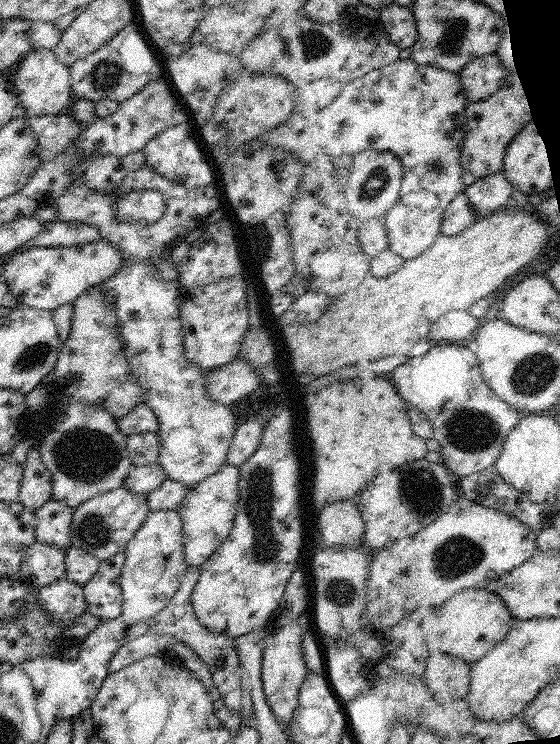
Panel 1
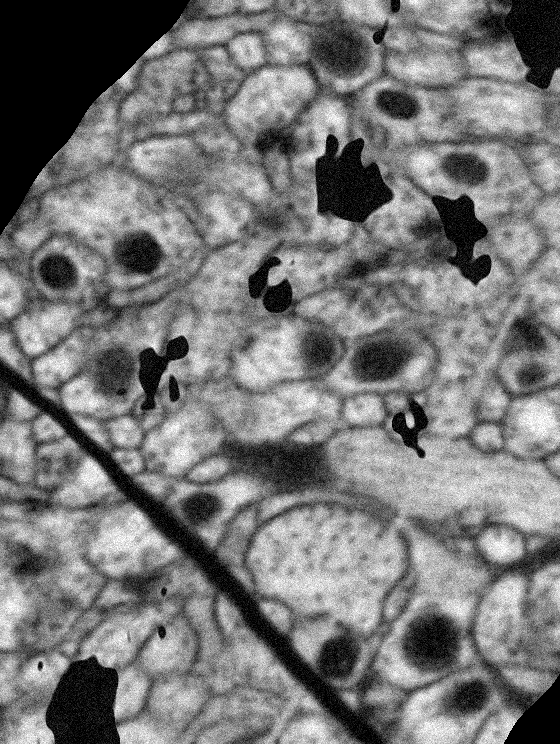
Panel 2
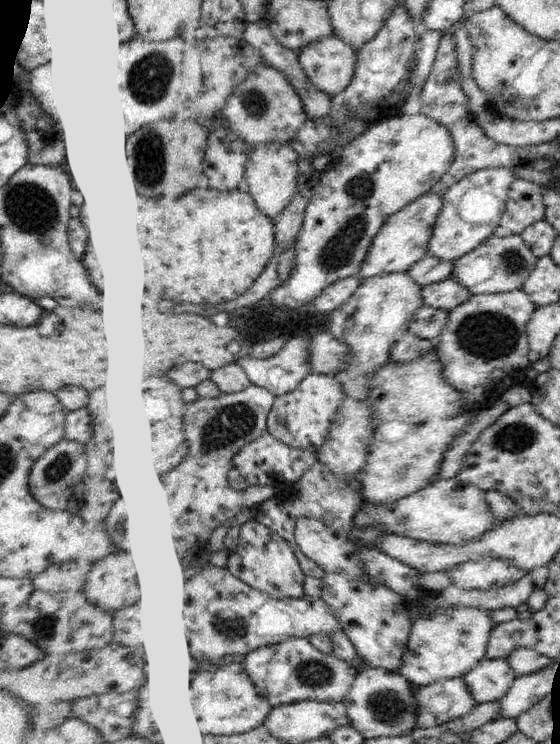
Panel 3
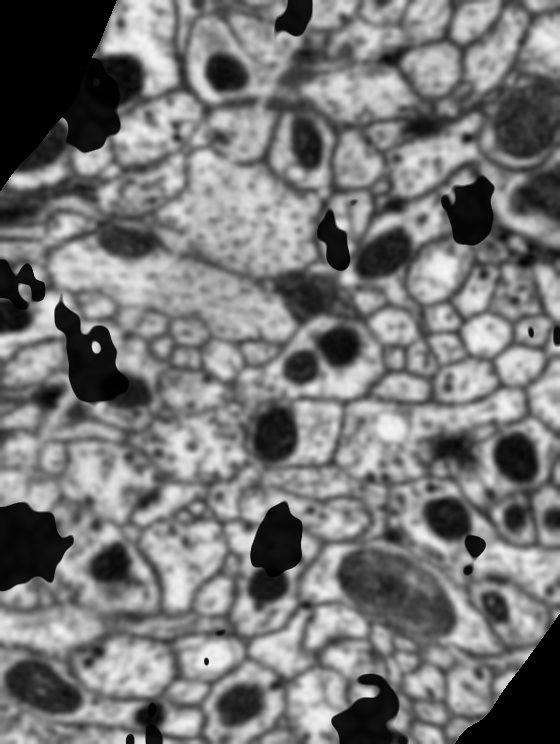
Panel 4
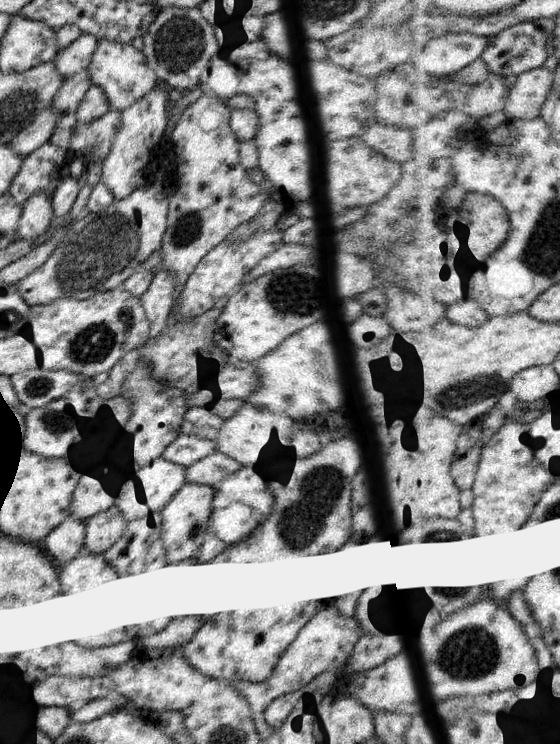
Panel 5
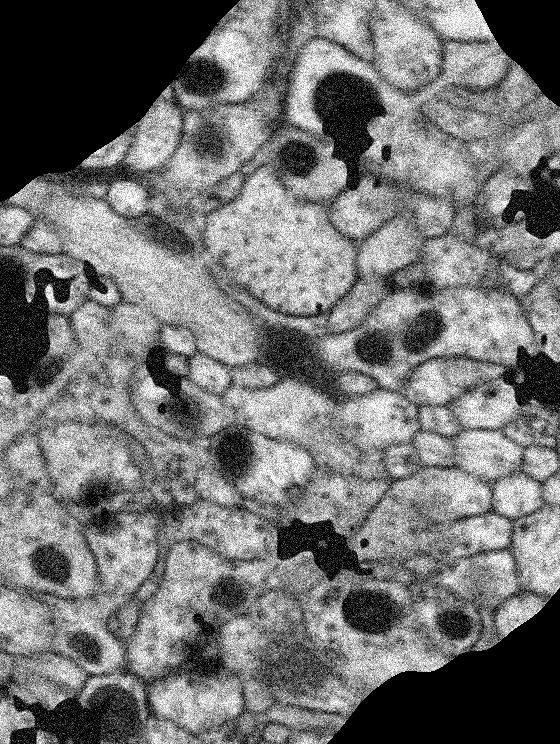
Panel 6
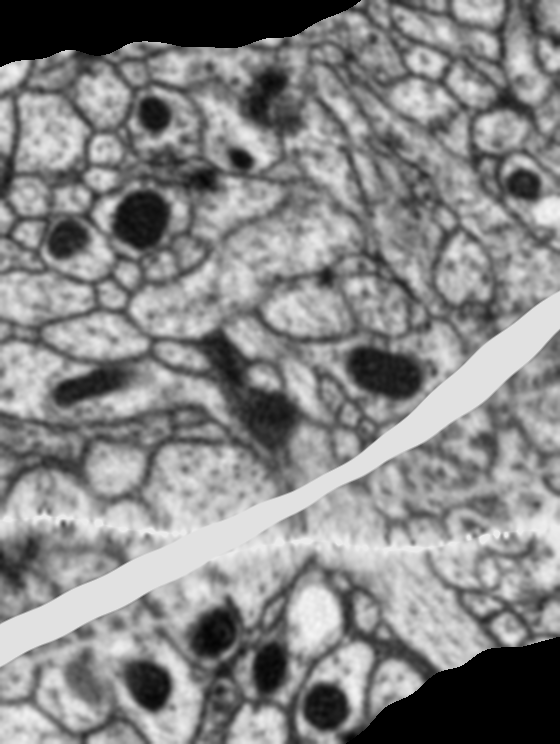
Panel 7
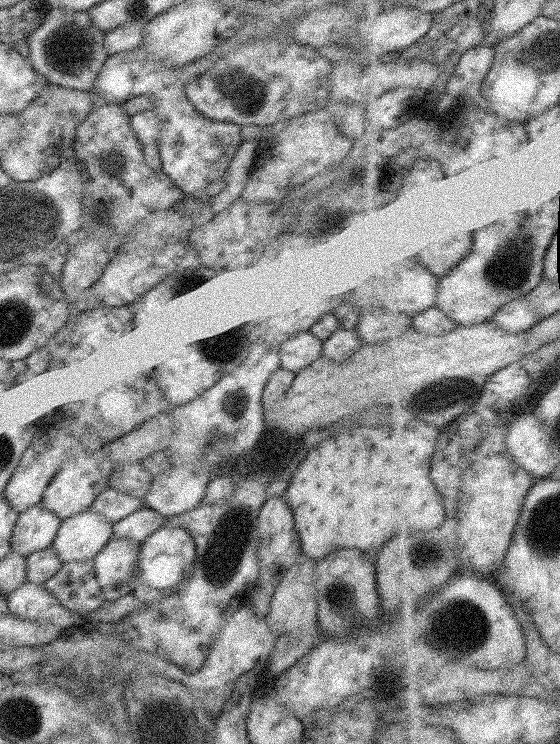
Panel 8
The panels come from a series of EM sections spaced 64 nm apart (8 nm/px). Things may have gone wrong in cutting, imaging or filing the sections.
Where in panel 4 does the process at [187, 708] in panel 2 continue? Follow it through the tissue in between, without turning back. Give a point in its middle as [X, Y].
[428, 16]

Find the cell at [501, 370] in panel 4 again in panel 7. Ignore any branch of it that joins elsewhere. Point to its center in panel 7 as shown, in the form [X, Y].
[73, 198]

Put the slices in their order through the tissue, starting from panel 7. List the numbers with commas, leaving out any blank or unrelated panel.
7, 1, 3, 2, 6, 5, 8, 4

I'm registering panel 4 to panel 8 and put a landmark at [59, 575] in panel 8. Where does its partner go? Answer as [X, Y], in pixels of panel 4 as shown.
[520, 314]

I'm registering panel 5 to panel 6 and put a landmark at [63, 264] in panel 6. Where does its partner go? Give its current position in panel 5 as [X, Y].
[520, 300]

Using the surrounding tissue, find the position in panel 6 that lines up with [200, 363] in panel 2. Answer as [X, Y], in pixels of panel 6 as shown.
[336, 488]

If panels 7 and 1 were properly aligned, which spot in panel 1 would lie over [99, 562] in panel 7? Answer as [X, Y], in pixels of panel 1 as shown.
[383, 568]

